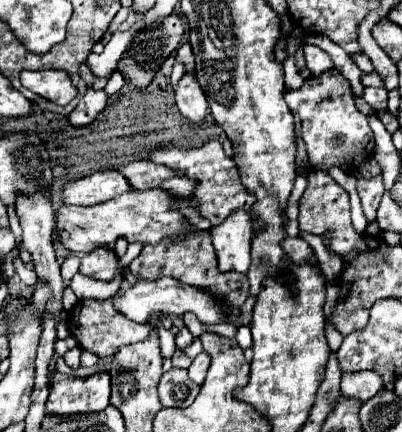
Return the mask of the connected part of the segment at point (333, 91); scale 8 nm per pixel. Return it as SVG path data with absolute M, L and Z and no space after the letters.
M327 71L306 79L303 86L287 98L293 114L301 118L301 138L307 146L307 156L313 170L329 172L329 168L342 164L339 167L343 171L350 171L351 164L361 164L375 150L375 140L367 118L355 108L350 83L341 76Z

